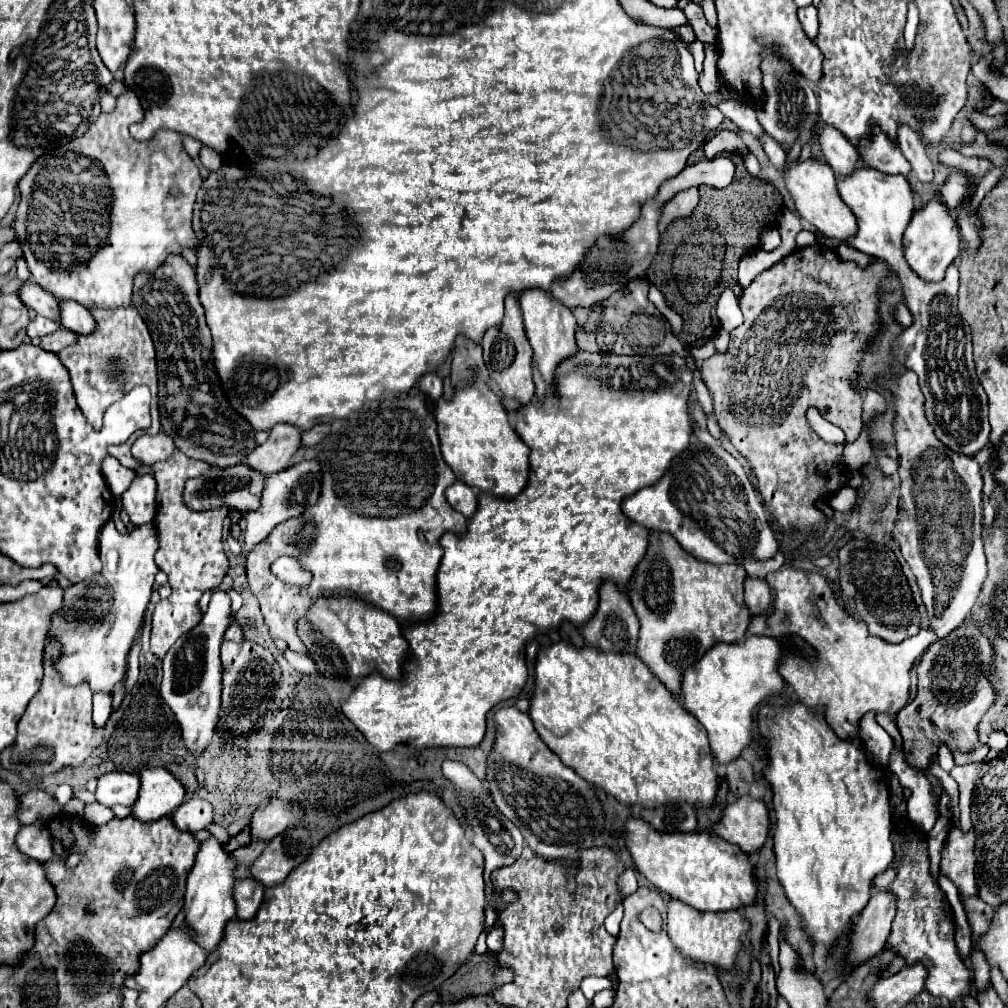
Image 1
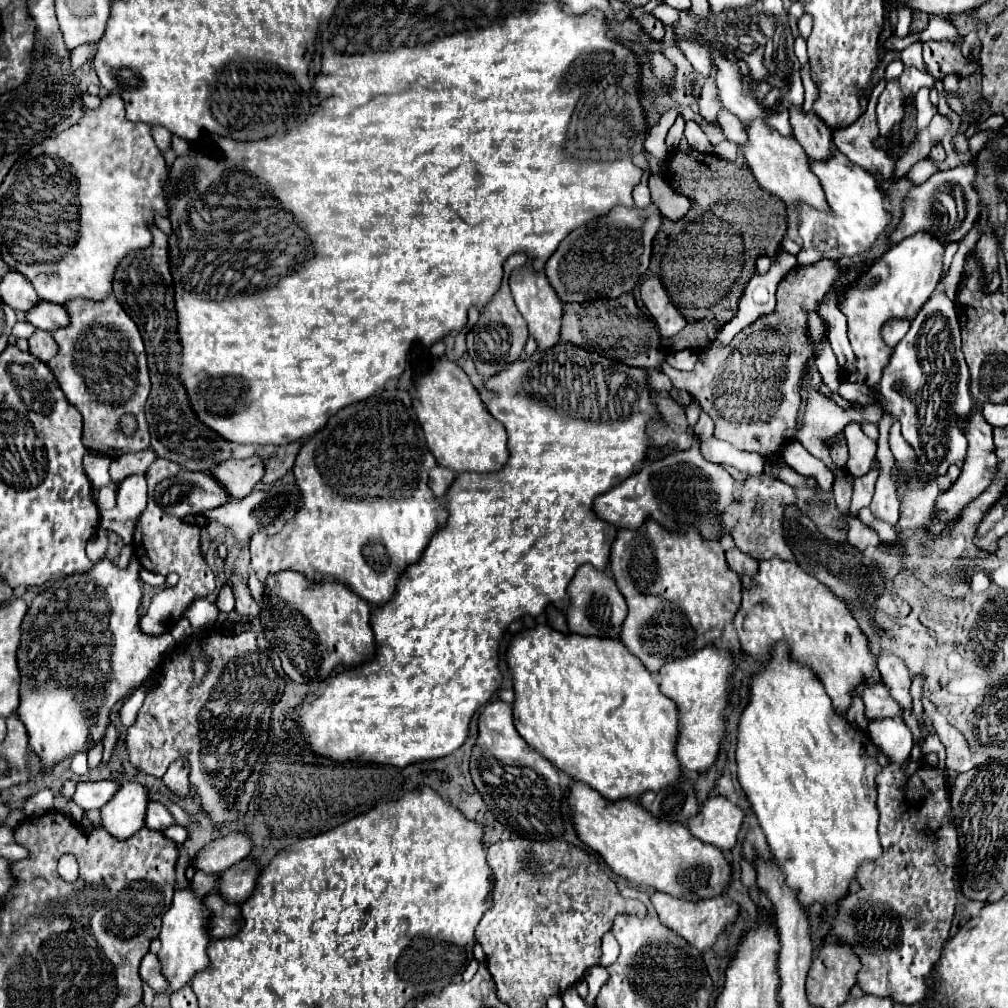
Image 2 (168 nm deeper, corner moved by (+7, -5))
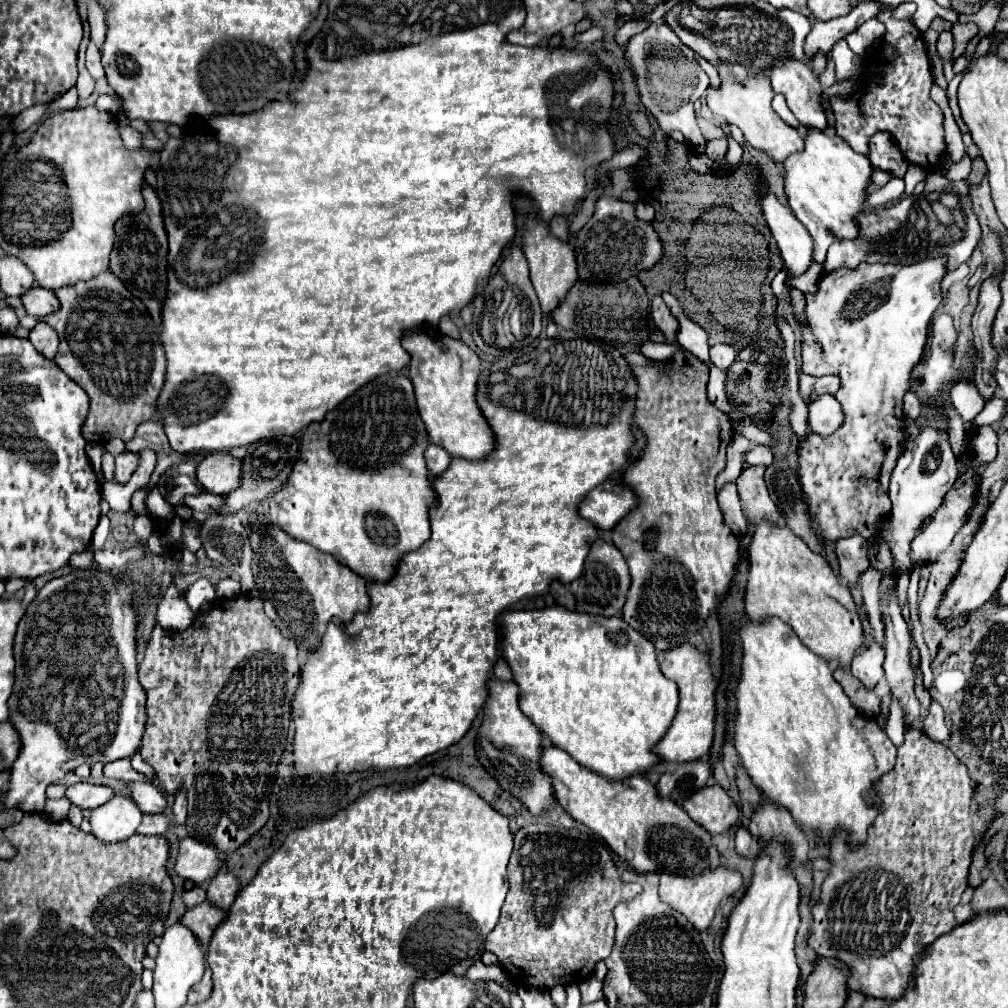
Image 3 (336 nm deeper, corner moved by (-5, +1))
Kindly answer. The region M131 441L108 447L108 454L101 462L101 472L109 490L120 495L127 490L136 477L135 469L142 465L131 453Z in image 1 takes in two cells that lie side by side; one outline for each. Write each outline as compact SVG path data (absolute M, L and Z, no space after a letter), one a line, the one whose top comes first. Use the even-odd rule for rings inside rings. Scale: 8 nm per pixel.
M126 441L123 444L108 447L108 455L115 457L115 460L121 463L123 467L135 470L138 469L142 463L131 455L130 450L131 441Z
M108 454L101 462L101 472L105 477L109 490L114 495L123 494L136 477L134 470L123 467L121 463L115 460L115 457Z

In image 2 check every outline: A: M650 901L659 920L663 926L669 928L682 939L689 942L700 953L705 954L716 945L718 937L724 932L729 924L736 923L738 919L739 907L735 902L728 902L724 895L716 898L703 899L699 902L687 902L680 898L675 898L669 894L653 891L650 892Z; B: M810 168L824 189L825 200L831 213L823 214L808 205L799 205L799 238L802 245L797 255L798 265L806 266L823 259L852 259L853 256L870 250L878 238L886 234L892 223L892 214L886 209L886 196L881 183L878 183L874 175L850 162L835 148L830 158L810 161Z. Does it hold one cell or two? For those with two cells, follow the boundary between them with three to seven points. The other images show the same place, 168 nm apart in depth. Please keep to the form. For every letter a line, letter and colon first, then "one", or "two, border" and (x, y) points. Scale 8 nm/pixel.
A: one
B: one

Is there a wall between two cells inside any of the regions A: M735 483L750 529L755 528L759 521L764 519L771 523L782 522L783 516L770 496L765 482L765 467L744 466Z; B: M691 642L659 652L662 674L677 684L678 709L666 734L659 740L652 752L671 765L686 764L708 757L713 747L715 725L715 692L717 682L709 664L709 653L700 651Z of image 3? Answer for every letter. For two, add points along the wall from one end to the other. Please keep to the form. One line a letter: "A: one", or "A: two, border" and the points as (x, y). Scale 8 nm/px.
A: one
B: one

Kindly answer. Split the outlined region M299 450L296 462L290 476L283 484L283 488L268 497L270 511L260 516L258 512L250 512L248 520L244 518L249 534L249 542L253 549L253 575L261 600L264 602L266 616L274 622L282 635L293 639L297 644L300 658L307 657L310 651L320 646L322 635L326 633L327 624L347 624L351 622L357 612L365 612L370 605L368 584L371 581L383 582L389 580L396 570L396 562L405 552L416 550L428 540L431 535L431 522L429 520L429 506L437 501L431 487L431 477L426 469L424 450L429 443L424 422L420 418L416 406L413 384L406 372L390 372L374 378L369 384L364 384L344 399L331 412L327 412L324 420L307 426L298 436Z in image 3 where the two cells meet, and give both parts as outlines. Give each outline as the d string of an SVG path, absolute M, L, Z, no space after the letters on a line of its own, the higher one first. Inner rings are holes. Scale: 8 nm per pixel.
M390 372L374 378L369 384L364 384L353 392L351 396L344 399L331 412L327 412L324 420L318 423L312 423L307 426L298 436L299 450L296 462L290 472L290 476L283 484L283 488L277 493L268 497L267 504L270 502L270 511L267 510L269 521L282 527L292 538L306 542L318 551L326 552L334 556L335 560L346 564L350 570L362 576L367 583L371 581L383 582L389 580L396 570L396 562L405 552L416 550L419 546L428 540L431 535L431 522L429 520L429 506L437 501L433 495L431 487L431 477L426 469L424 450L429 443L429 436L426 432L424 422L420 418L416 406L413 384L406 372Z
M250 512L248 520L244 518L249 534L249 542L253 549L253 575L261 600L264 602L266 616L274 622L282 635L293 639L297 644L300 658L307 657L310 651L320 646L322 635L326 633L327 624L347 624L357 612L365 612L370 605L368 583L362 576L350 570L346 564L335 560L334 556L318 551L314 546L296 540L282 527L269 521L269 515Z

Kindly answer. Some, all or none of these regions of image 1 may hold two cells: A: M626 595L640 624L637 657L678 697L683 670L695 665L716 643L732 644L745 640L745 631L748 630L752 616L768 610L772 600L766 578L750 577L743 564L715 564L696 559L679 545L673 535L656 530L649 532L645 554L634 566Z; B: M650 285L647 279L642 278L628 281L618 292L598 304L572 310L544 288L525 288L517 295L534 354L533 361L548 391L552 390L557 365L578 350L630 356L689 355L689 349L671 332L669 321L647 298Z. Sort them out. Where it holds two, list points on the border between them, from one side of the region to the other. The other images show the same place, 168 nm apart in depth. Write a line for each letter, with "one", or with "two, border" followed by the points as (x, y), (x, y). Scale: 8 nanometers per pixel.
A: two, border (746, 574), (742, 581), (743, 600), (752, 615)
B: two, border (572, 310), (571, 312), (576, 323), (573, 336), (578, 349)

